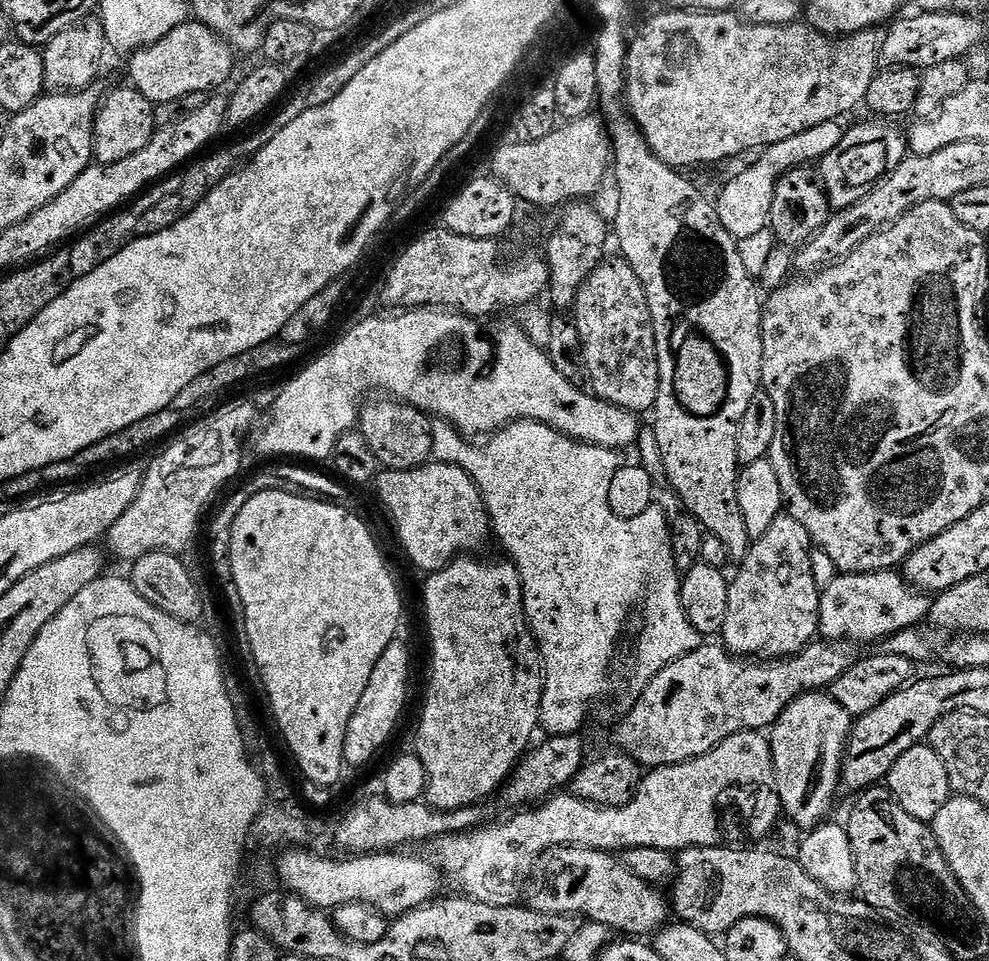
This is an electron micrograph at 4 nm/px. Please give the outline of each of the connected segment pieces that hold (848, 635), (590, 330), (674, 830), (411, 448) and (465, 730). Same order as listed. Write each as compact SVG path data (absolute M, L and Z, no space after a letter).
M889 570L886 572L861 572L859 574L840 574L837 575L834 582L830 582L828 588L823 589L820 598L820 632L822 633L823 639L828 642L853 642L852 640L857 640L860 644L872 644L877 640L877 642L883 642L888 639L888 637L893 636L895 632L901 632L903 628L911 628L913 626L923 625L923 620L927 621L929 619L930 613L932 611L932 600L929 599L925 593L917 590L913 585L909 584L907 579L899 571Z
M605 259L580 288L575 312L574 323L582 337L584 362L592 379L591 391L627 412L643 414L647 408L648 411L655 409L660 393L656 322L652 319L644 283L628 261Z
M763 731L759 732L739 732L730 738L726 738L714 750L710 750L706 754L702 754L693 760L687 760L681 764L671 764L665 768L653 768L641 779L639 794L632 801L624 804L621 808L604 808L601 804L591 804L585 800L580 800L575 794L556 794L551 798L545 799L543 802L537 803L535 806L525 807L517 816L509 818L505 824L496 824L493 828L489 826L481 826L470 832L462 832L450 836L441 836L435 841L436 856L434 855L435 863L438 865L441 873L445 877L448 876L454 883L460 884L460 888L465 897L477 900L483 904L490 906L498 906L499 908L514 908L521 903L520 887L524 884L524 867L528 864L528 856L539 858L550 849L563 846L566 848L596 848L600 852L610 852L613 854L623 853L625 848L637 848L638 846L654 846L658 850L666 850L673 854L679 854L686 848L714 848L717 847L720 836L720 812L724 812L727 808L733 808L740 815L740 820L744 823L744 828L752 836L768 836L772 832L772 827L779 820L782 820L782 807L780 805L779 790L776 788L776 771L774 770L774 762L772 761L772 742L771 739Z
M380 398L377 404L363 409L358 421L359 431L372 447L379 463L389 471L420 468L433 457L433 426L431 417L405 401Z
M476 558L453 560L441 572L431 573L424 584L424 612L428 615L428 636L432 639L432 685L428 688L428 701L424 704L424 713L420 716L420 729L416 732L414 752L424 763L428 774L427 803L433 808L439 808L441 812L471 808L484 802L500 783L501 787L511 777L516 765L529 751L533 743L532 735L540 728L540 707L544 693L544 658L532 632L532 625L528 623L528 612L524 609L524 587L516 565L507 559L504 559L505 561L472 559Z

